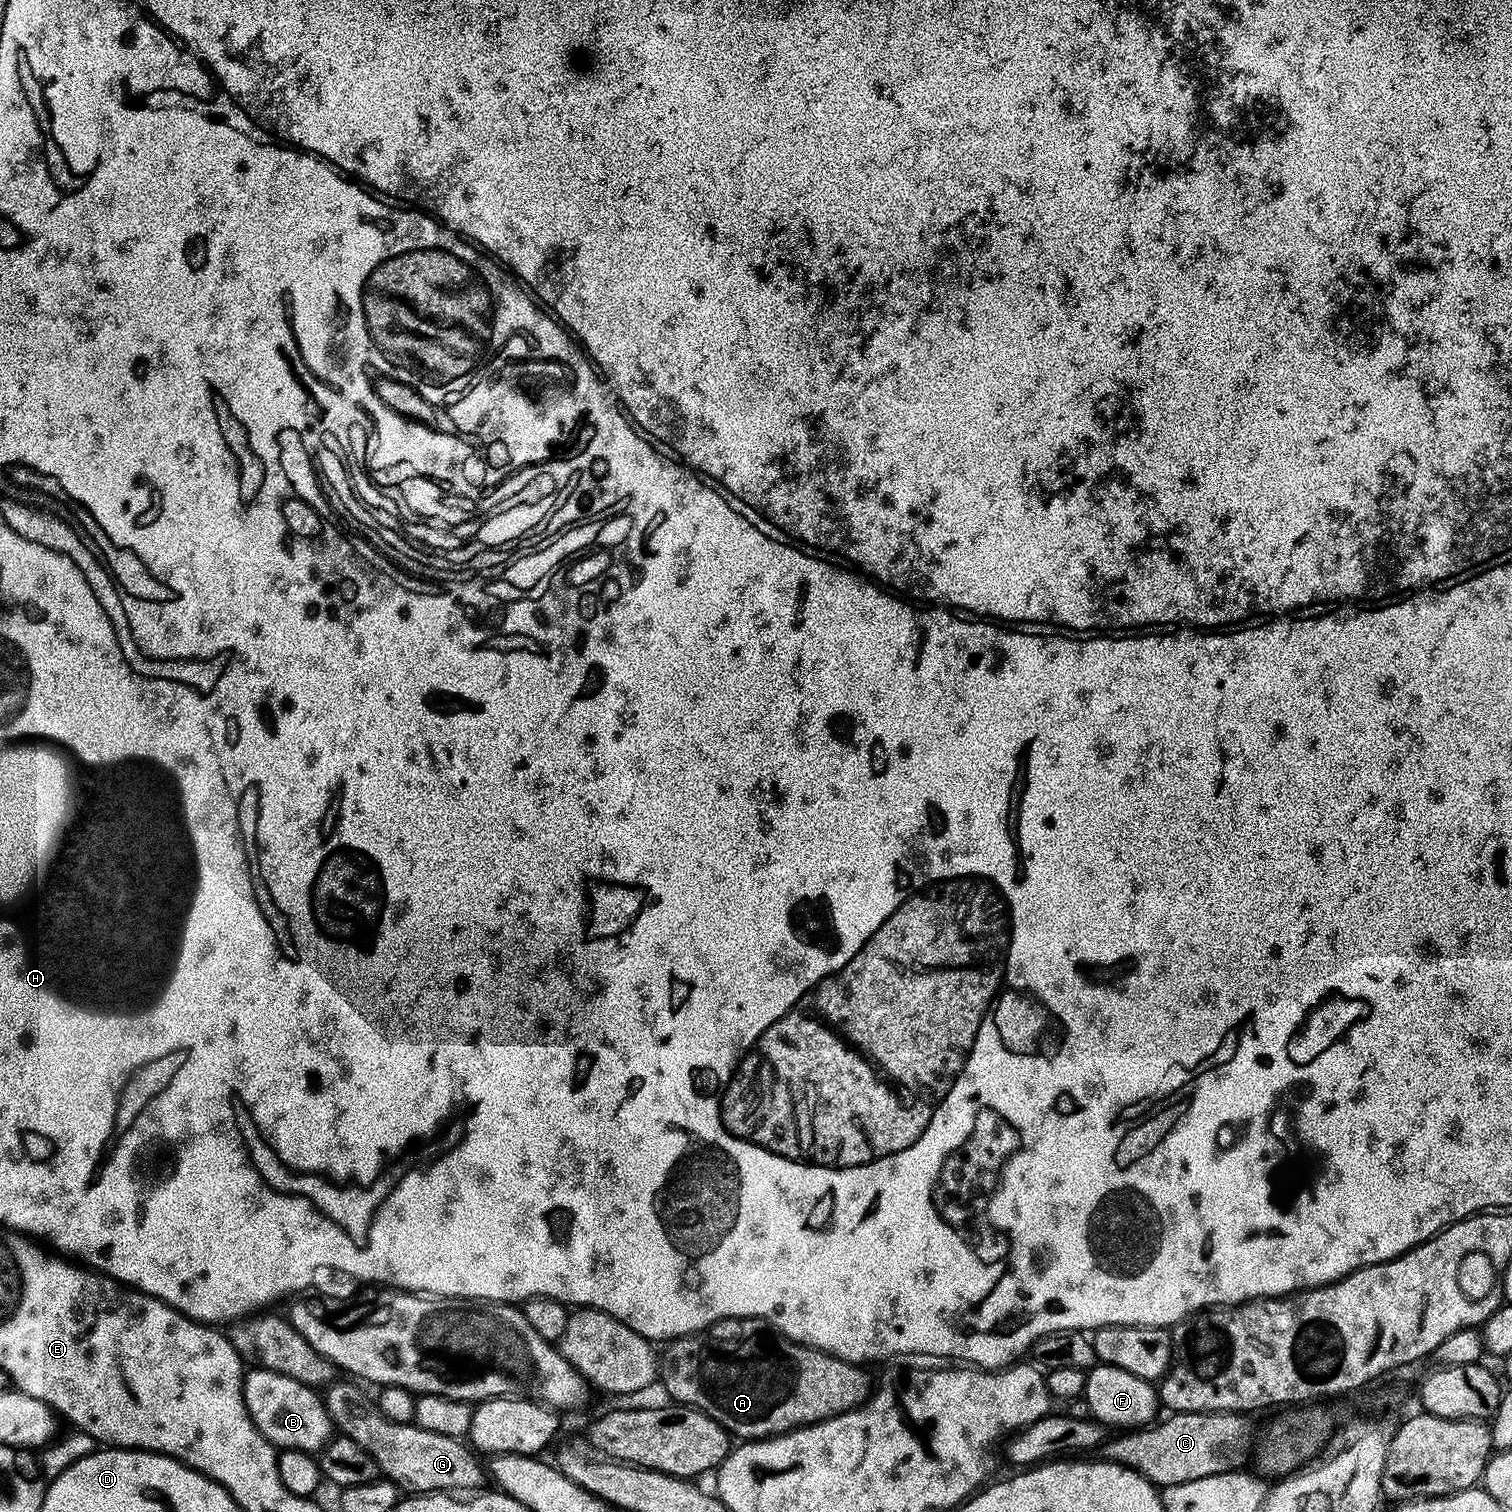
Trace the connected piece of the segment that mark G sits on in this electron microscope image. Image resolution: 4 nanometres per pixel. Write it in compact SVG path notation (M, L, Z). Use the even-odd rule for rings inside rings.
M340 1383L327 1385L322 1396L329 1418L343 1435L358 1442L358 1446L374 1458L377 1469L397 1488L408 1494L468 1494L485 1487L485 1465L476 1461L477 1453L463 1439L430 1434L430 1430L422 1430L414 1422L394 1422L386 1418L373 1401L372 1404L368 1401L362 1389Z

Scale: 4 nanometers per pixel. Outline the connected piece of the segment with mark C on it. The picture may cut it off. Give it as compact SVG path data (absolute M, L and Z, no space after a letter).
M1173 1412L1167 1418L1169 1420L1161 1424L1156 1422L1139 1430L1126 1430L1113 1440L1112 1437L1105 1439L1102 1445L1103 1459L1142 1474L1148 1483L1155 1484L1160 1490L1239 1469L1247 1456L1249 1459L1254 1446L1254 1434L1252 1436L1252 1424L1248 1421L1251 1419L1247 1415L1239 1412Z

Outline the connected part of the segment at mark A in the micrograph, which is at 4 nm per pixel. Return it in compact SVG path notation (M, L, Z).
M737 1318L719 1320L703 1332L681 1336L669 1343L658 1360L658 1376L664 1388L680 1406L697 1408L714 1418L733 1437L744 1442L782 1436L795 1428L805 1428L819 1420L829 1420L852 1408L858 1408L874 1391L871 1380L859 1364L839 1360L817 1348L797 1344L775 1331L766 1320Z

